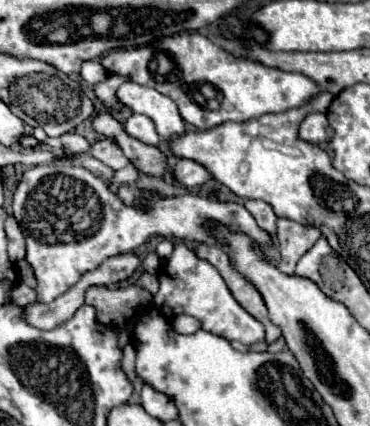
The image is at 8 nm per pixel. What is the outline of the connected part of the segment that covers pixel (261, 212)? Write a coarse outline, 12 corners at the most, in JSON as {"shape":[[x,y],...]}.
{"shape":[[246,201],[244,207],[270,235],[276,233],[272,207],[264,201]]}

